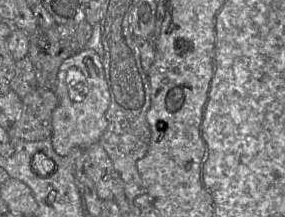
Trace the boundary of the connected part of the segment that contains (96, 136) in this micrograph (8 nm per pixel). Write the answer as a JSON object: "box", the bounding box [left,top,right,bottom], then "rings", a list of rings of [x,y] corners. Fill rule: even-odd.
{"box":[51,48,110,156],"rings":[[[85,48],[64,60],[57,75],[54,93],[58,99],[52,114],[51,143],[54,151],[60,156],[66,156],[73,148],[85,150],[98,143],[107,129],[106,112],[110,105],[100,56]]]}

